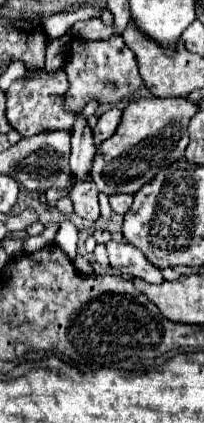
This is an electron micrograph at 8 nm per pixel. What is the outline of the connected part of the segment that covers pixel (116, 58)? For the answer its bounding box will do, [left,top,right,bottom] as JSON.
[61,35,143,113]

